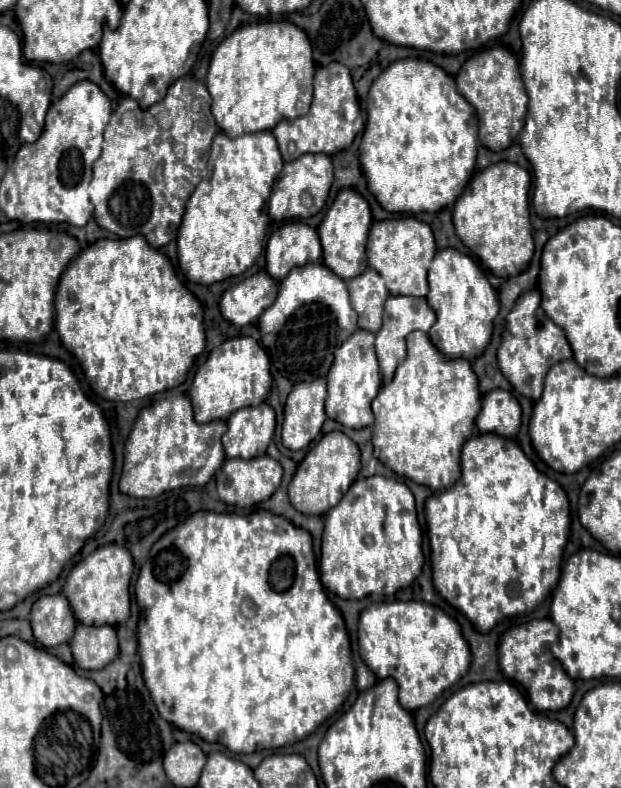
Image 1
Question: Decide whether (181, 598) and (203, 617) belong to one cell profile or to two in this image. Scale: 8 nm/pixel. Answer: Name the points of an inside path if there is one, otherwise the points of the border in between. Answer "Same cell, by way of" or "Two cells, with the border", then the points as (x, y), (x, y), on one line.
Same cell, by way of (192, 609)

